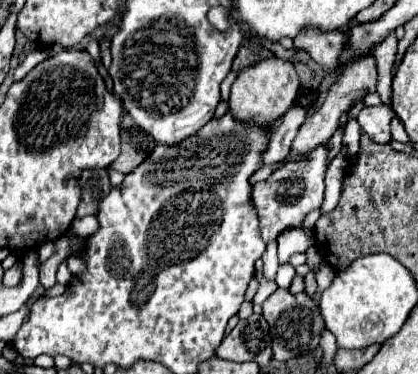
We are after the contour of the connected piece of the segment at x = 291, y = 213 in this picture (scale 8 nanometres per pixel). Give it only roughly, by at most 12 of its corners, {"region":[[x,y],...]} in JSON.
{"region":[[327,147],[253,185],[263,241],[321,207]]}

